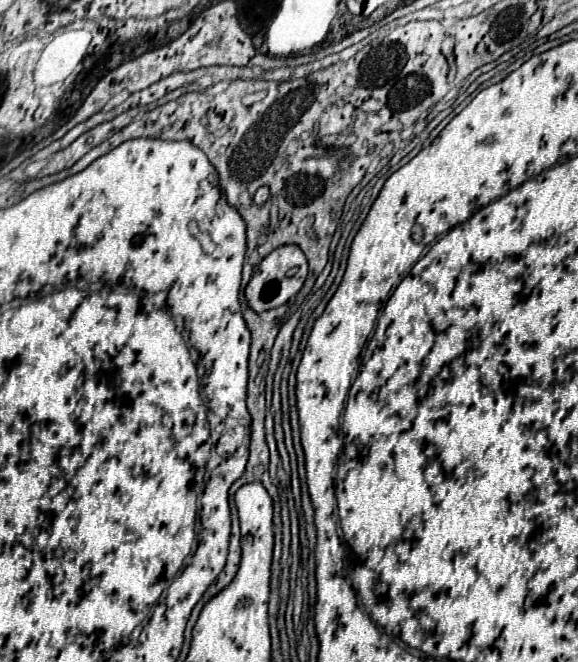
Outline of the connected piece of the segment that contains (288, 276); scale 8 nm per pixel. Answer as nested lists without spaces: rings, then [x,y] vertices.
[[[290,244],[290,246],[276,248],[274,252],[270,252],[262,260],[262,264],[252,274],[252,278],[250,278],[248,286],[246,286],[246,300],[248,300],[250,308],[260,314],[260,312],[266,312],[266,310],[272,310],[272,308],[278,308],[278,306],[286,304],[304,286],[306,274],[308,274],[308,260],[306,260],[304,252],[298,246]]]

